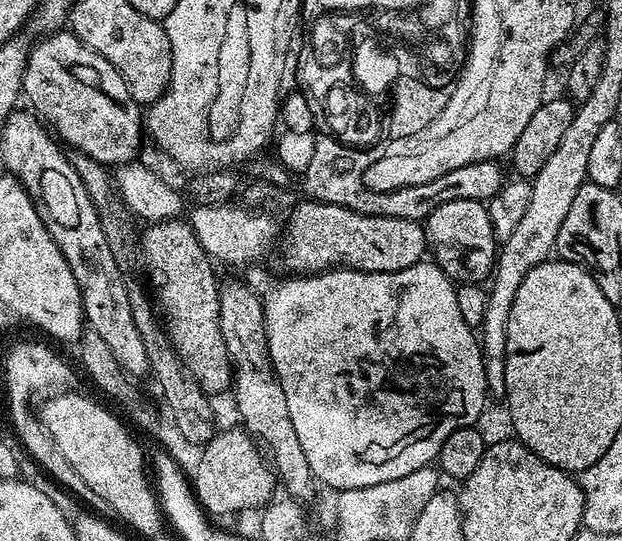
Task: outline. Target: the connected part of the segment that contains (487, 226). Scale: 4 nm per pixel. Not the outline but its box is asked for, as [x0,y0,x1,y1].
[424,199,500,283]

